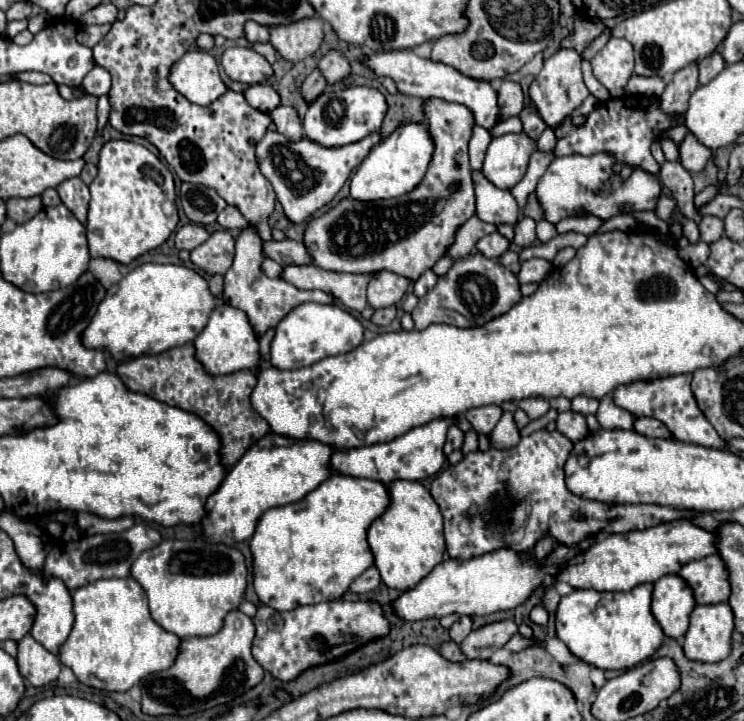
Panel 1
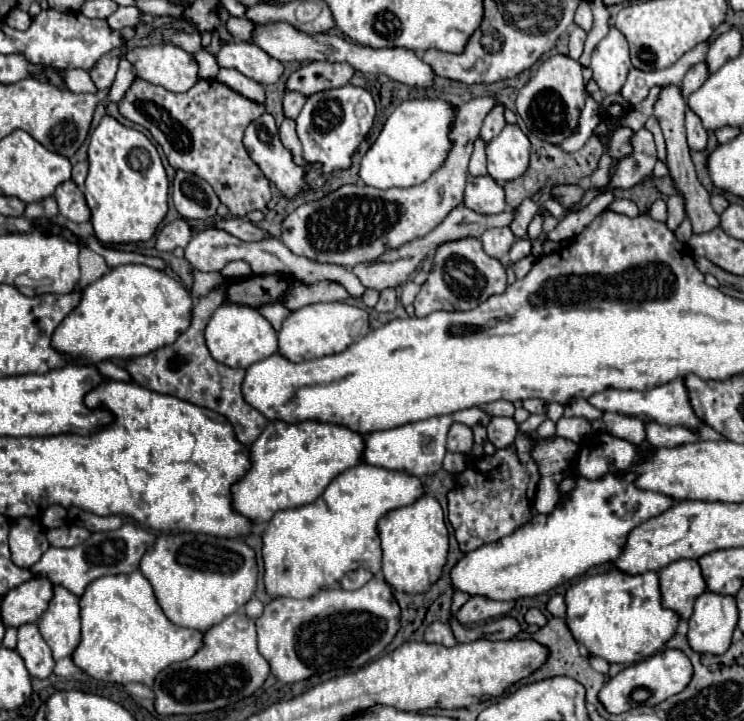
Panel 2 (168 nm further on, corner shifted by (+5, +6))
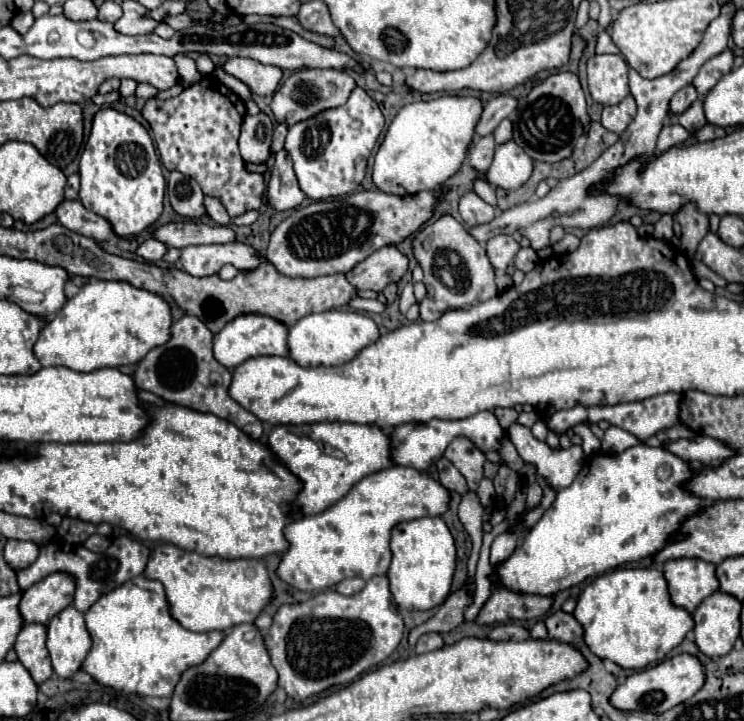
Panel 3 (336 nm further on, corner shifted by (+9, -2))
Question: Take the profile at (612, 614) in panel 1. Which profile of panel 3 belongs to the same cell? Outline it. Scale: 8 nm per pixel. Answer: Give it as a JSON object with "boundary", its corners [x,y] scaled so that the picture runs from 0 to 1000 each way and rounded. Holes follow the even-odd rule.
{"boundary":[[[880,786],[824,789],[802,800],[778,825],[770,853],[786,872],[792,900],[802,911],[821,914],[840,928],[864,928],[891,917],[934,870],[929,850],[902,836],[897,803]]]}

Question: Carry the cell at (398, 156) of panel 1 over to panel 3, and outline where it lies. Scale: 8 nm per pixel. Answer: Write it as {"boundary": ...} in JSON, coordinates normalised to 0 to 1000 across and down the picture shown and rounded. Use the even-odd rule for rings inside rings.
{"boundary":[[[595,132],[585,140],[566,140],[544,146],[526,168],[520,187],[504,215],[501,251],[528,270],[558,270],[563,265],[582,265],[609,245],[638,193],[638,176],[649,157],[649,143],[641,135]]]}

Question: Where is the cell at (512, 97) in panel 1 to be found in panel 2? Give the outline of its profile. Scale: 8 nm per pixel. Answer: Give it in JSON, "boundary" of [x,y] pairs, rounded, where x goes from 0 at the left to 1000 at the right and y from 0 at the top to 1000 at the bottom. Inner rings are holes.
{"boundary":[[[668,143],[652,162],[649,168],[649,176],[647,176],[647,187],[649,187],[649,196],[655,198],[657,193],[663,193],[676,176],[679,176],[679,146],[676,143]]]}

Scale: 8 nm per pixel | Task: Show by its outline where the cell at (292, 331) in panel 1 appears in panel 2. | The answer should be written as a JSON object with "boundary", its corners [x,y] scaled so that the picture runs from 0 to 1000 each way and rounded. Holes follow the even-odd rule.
{"boundary":[[[421,420],[394,431],[383,445],[378,459],[372,462],[375,470],[375,490],[388,501],[413,501],[426,498],[434,492],[456,490],[474,473],[485,470],[496,462],[496,437],[491,429],[469,423],[469,420]]]}

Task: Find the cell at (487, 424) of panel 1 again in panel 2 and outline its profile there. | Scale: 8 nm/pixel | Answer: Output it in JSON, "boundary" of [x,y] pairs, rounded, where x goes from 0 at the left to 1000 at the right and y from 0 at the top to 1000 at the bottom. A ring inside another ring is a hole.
{"boundary":[[[663,556],[663,559],[655,559],[647,564],[657,578],[668,578],[668,576],[679,576],[679,578],[690,578],[690,559],[684,556]]]}

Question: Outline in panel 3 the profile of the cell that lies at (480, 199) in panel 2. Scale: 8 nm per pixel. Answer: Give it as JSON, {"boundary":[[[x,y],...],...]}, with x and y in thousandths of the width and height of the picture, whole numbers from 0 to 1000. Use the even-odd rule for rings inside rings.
{"boundary":[[[628,268],[617,279],[617,295],[628,315],[657,309],[665,301],[665,290],[652,282],[641,268]]]}

